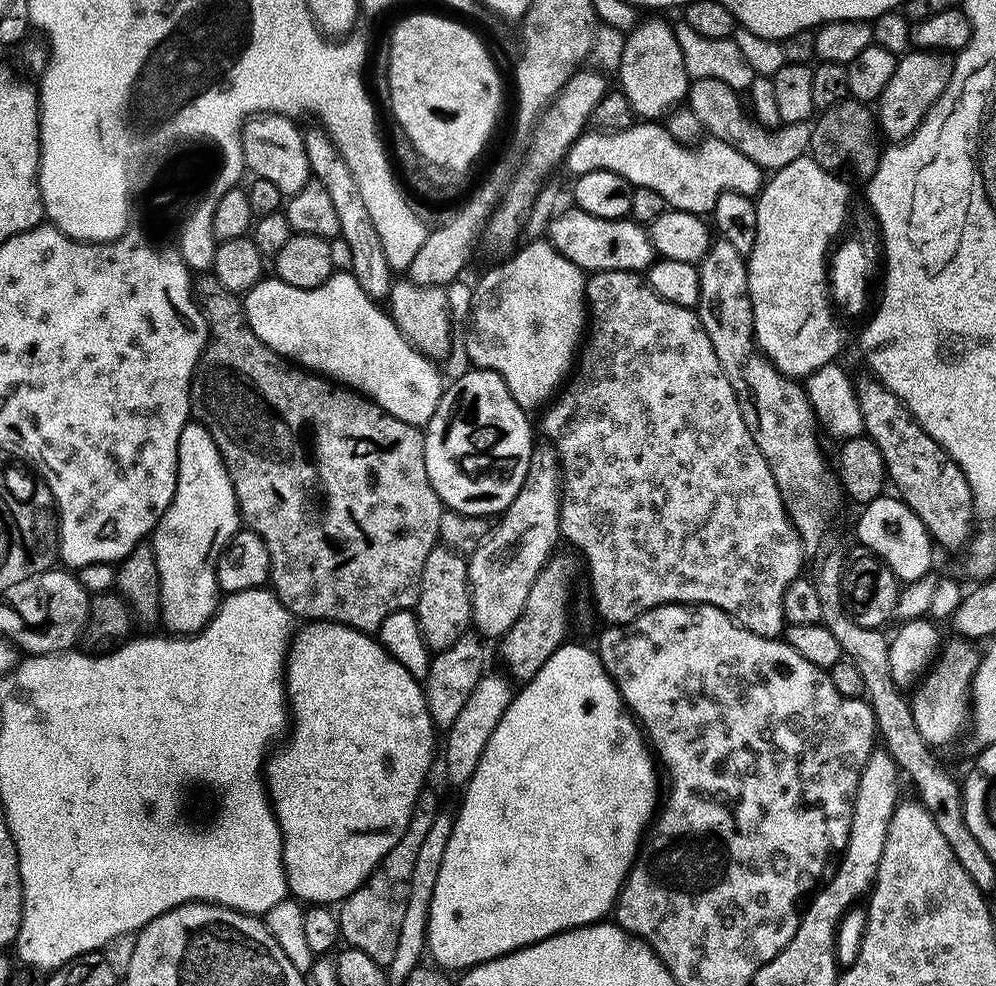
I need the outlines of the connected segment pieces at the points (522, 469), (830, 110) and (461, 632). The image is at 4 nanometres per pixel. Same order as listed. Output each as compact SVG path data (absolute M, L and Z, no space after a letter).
M473 367L469 371L461 371L448 385L441 391L438 406L423 429L426 474L430 478L430 486L434 486L445 509L475 516L499 517L510 502L514 502L518 490L522 490L534 447L533 421L531 424L529 413L514 402L510 390L506 390L506 382L490 370Z
M848 97L823 109L813 121L808 154L828 171L850 165L862 180L869 180L877 172L882 155L879 125L873 109L865 102Z
M437 546L426 554L426 566L422 566L420 593L414 609L418 630L422 630L422 638L433 653L446 650L458 642L458 638L469 635L472 628L472 591L468 589L468 561L459 552L443 546Z

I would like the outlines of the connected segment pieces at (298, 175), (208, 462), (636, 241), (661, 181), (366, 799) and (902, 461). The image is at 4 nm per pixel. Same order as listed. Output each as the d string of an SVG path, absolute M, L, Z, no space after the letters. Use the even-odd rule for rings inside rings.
M257 114L244 121L240 133L241 148L244 151L244 162L253 177L274 182L278 190L290 197L312 176L310 162L306 158L306 146L301 129L296 129L296 122L279 114Z
M199 422L185 424L178 438L174 498L150 533L150 547L160 579L160 619L163 627L168 627L165 629L169 633L195 634L212 621L222 596L216 581L216 560L241 528L240 507L236 501L232 479L214 438Z
M568 206L565 212L560 212L553 220L551 217L547 221L546 238L556 247L558 254L562 254L562 258L570 258L574 266L583 268L588 274L606 270L640 274L651 268L657 259L645 225L637 224L631 218L594 218L594 214L586 214L586 210L575 206Z
M636 122L626 130L616 132L586 130L573 142L564 166L574 176L593 170L610 170L626 178L633 187L657 191L673 211L699 216L711 215L721 192L736 192L754 198L766 182L762 168L722 139L707 135L691 150L678 143L667 127L658 122Z
M317 620L315 622L308 622L303 625L304 629L297 631L293 635L288 645L288 659L286 661L286 667L284 669L284 682L286 685L286 703L290 709L290 735L283 741L284 745L280 749L273 751L266 760L266 787L268 790L269 797L272 802L272 807L276 813L276 821L280 827L280 833L284 839L284 876L288 880L288 891L297 901L307 902L309 905L323 904L325 906L336 906L345 900L348 895L354 890L358 890L358 886L362 886L365 880L372 875L373 872L379 868L380 864L386 858L386 854L394 846L394 842L398 842L398 838L402 838L402 834L406 834L406 826L410 826L410 814L412 808L416 804L416 799L420 797L420 793L425 791L426 784L424 779L428 776L428 771L432 768L432 755L437 755L438 752L438 729L435 724L432 723L430 714L428 713L428 703L424 697L424 689L421 681L416 680L406 670L406 666L402 666L399 662L394 659L393 656L387 652L380 645L379 639L373 638L369 633L359 632L356 628L351 628L345 624L335 624L329 620Z
M857 375L854 380L858 410L862 410L864 435L872 439L874 446L878 446L884 459L887 483L891 487L893 484L896 487L895 495L903 500L906 506L910 506L910 510L914 510L914 514L918 514L918 518L926 526L929 536L939 547L941 544L944 548L961 547L960 549L963 549L974 532L974 527L972 528L974 509L972 491L962 470L949 458L948 451L942 446L938 446L938 442L934 442L934 438L930 438L930 434L926 434L926 430L922 430L922 426L913 418L910 410L902 401L885 384L881 384L875 375L867 375L860 377Z

